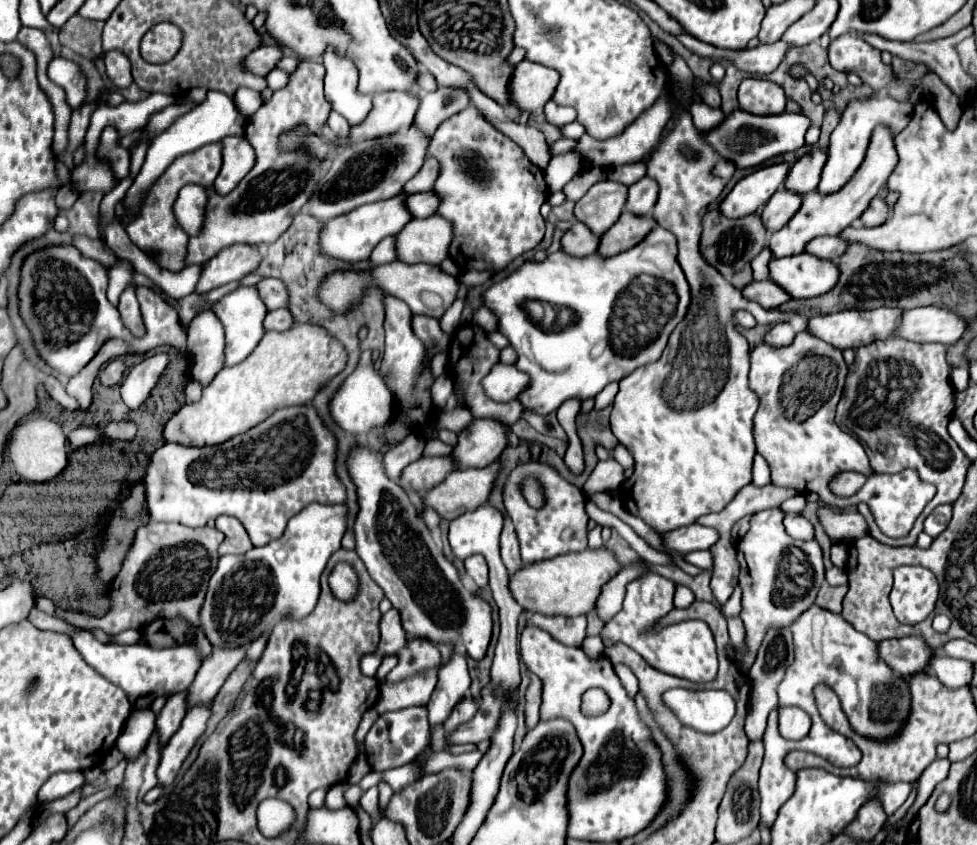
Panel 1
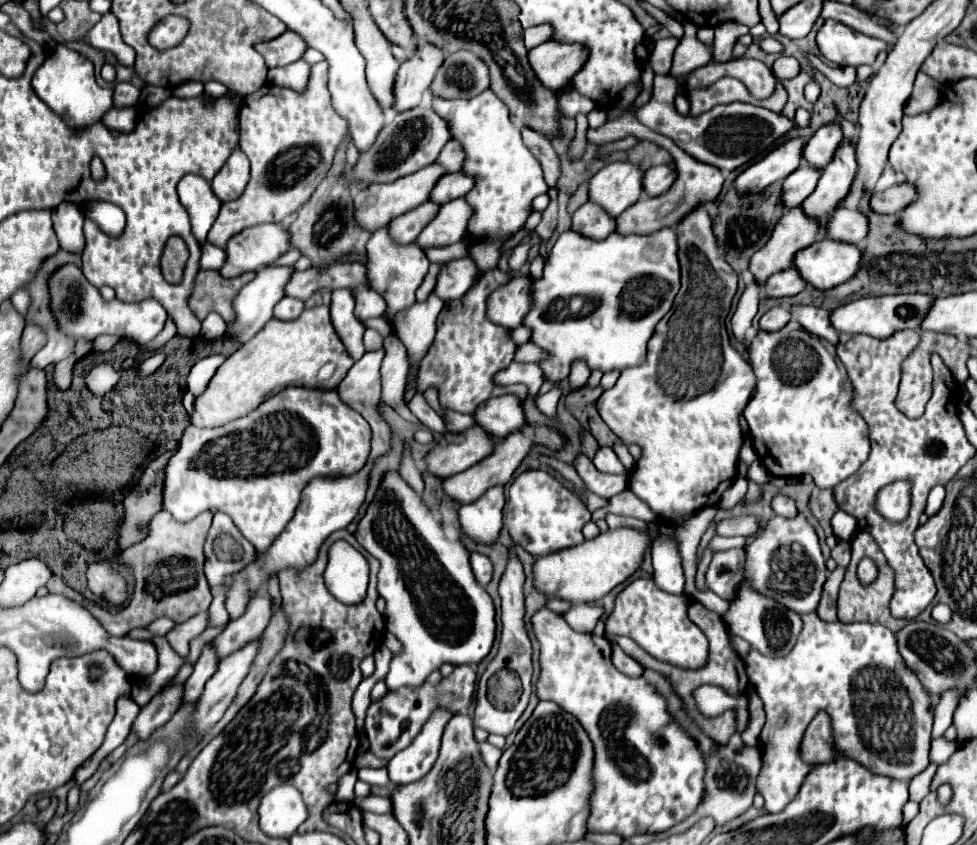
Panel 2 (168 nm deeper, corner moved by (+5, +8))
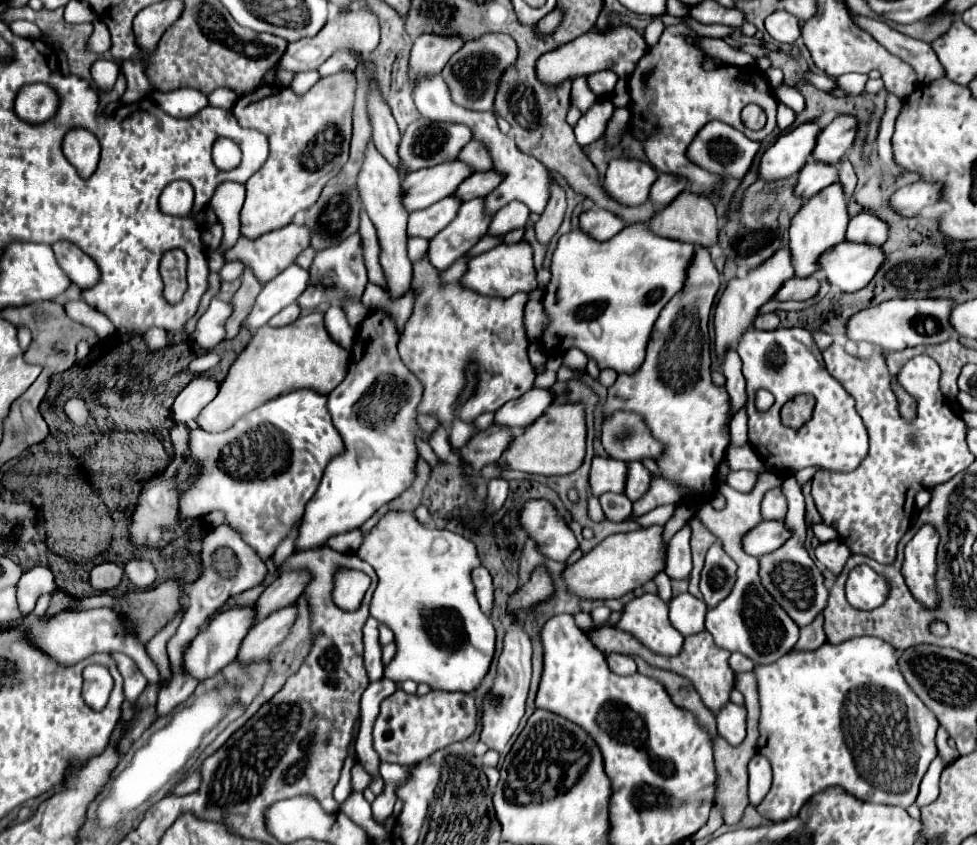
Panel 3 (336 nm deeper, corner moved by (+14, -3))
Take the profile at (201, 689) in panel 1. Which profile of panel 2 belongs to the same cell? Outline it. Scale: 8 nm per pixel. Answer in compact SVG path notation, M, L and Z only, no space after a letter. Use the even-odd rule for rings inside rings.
M260 594L252 598L246 612L238 620L230 620L226 628L214 638L214 648L218 648L218 660L224 660L226 656L230 656L230 652L242 648L242 644L256 640L264 632L270 616L270 596Z

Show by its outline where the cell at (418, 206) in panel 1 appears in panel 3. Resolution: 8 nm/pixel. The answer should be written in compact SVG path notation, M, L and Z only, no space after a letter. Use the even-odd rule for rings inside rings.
M491 169L491 171L483 171L483 173L473 173L469 179L465 179L459 189L457 189L457 197L461 201L469 201L473 197L485 197L489 195L489 191L493 191L503 179L503 173Z

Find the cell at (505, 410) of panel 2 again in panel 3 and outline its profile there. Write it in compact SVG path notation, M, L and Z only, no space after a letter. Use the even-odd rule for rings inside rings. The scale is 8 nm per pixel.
M533 387L531 391L527 391L519 399L505 403L497 411L495 423L503 423L503 425L509 425L509 427L521 427L521 429L525 429L535 419L539 419L539 415L545 413L545 409L553 401L555 401L555 393L551 389Z

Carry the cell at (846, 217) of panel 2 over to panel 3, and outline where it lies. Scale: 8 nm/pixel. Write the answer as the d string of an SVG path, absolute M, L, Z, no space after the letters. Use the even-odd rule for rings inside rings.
M859 213L849 221L847 241L883 245L889 237L889 225L873 213Z

